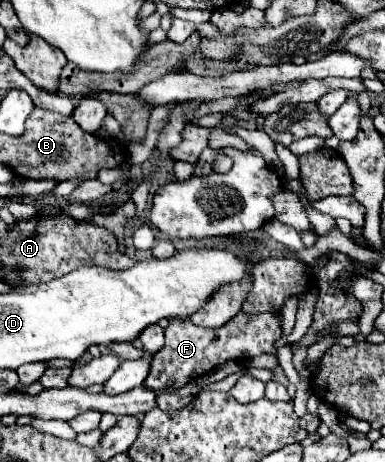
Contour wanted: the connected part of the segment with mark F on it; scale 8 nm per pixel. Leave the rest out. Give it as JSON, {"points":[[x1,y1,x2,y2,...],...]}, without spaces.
{"points":[[239,313,235,319,231,319,227,325,219,329,203,329,193,325,189,319,169,321,169,327,165,329,165,347,155,355,155,361,151,363,145,387,159,391,169,387,173,379,175,387,183,387,187,381,211,373,217,365,229,359,243,361,257,357,261,353,275,353,273,343,279,337,281,337,281,323,279,317,271,313,261,313,259,317,243,317,243,313]]}

